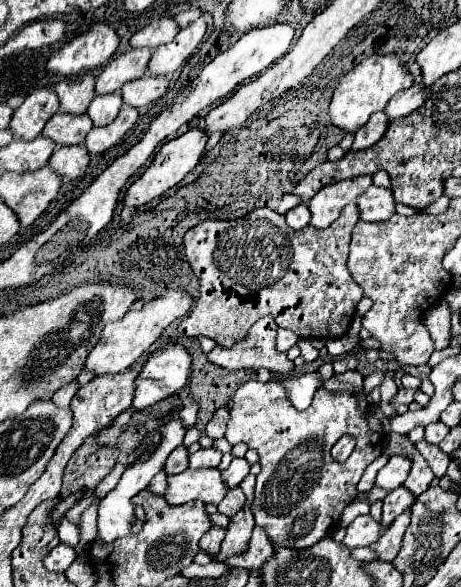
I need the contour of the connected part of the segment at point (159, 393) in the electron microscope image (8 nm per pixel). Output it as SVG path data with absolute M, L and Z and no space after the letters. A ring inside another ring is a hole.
M167 343L153 351L137 375L133 407L145 409L177 393L187 383L191 361L183 345Z

